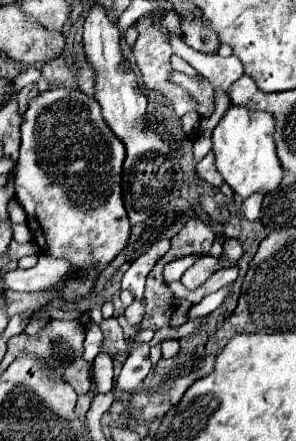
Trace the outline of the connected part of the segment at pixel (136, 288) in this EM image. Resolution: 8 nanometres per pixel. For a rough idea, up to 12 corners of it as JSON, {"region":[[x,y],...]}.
{"region":[[159,240],[123,274],[121,288],[143,298],[145,276],[169,250]]}

